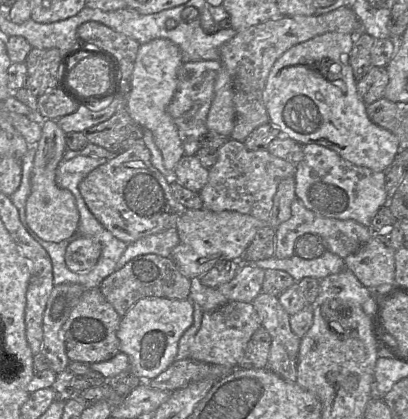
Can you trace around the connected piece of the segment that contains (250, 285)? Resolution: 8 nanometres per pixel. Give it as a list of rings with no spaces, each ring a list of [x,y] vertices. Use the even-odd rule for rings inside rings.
[[[242,263],[235,277],[217,287],[229,301],[252,303],[262,292],[265,269],[254,264]]]

